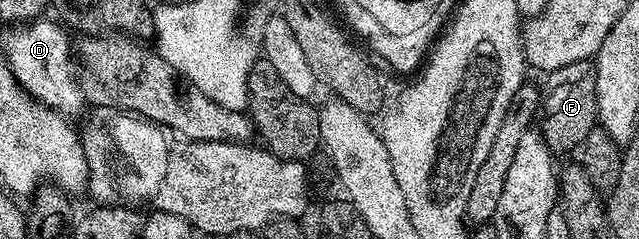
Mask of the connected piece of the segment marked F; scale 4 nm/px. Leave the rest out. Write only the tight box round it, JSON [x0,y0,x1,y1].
[541,62,599,155]

